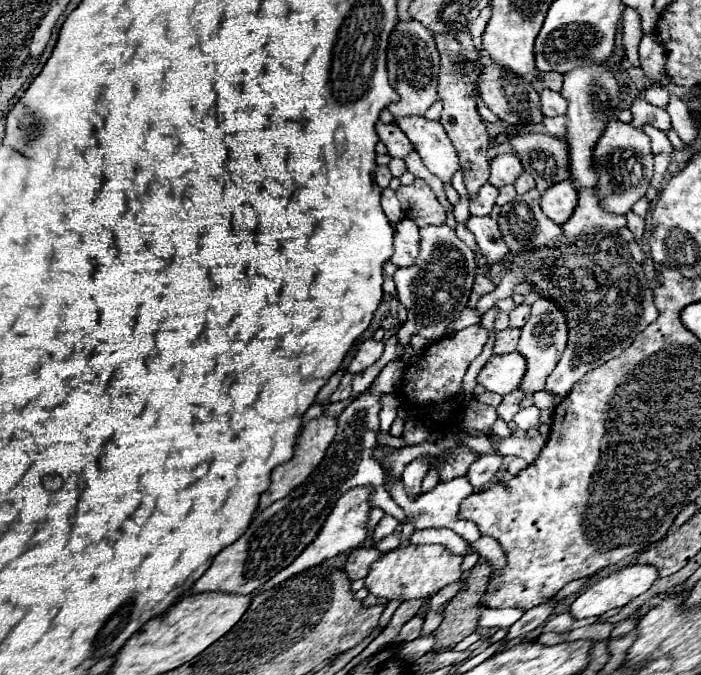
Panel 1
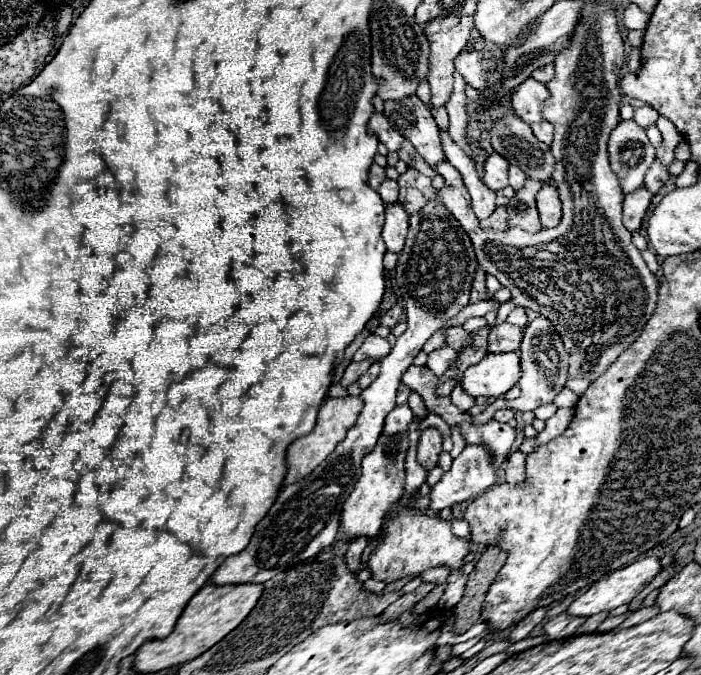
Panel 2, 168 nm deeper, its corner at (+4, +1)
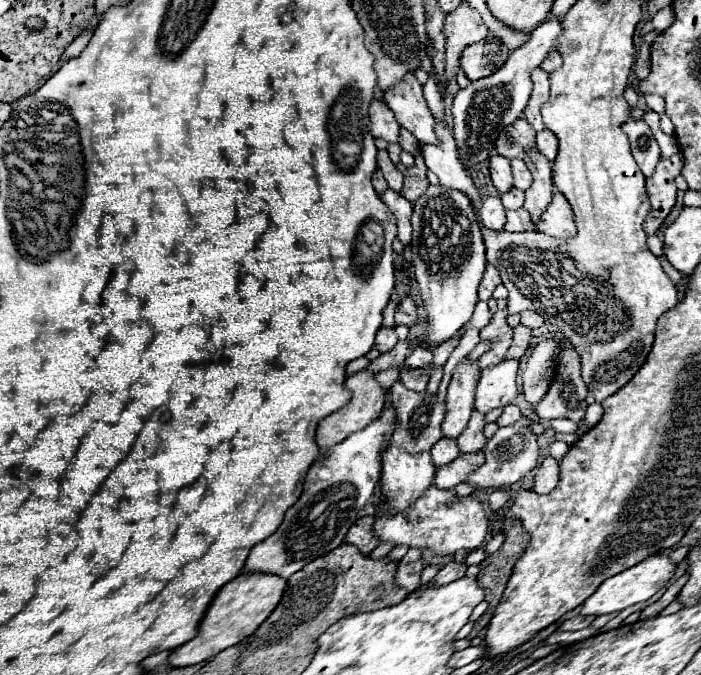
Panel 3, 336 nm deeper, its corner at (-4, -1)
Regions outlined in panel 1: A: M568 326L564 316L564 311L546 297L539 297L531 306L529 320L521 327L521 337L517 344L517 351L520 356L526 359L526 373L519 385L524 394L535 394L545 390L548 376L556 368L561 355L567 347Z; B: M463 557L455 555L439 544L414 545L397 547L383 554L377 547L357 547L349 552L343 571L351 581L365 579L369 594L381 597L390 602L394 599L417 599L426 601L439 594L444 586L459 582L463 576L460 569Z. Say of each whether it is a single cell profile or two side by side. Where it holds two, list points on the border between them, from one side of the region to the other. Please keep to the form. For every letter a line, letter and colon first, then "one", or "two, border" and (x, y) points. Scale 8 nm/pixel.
A: one
B: two, border (383, 554), (371, 563), (365, 578)

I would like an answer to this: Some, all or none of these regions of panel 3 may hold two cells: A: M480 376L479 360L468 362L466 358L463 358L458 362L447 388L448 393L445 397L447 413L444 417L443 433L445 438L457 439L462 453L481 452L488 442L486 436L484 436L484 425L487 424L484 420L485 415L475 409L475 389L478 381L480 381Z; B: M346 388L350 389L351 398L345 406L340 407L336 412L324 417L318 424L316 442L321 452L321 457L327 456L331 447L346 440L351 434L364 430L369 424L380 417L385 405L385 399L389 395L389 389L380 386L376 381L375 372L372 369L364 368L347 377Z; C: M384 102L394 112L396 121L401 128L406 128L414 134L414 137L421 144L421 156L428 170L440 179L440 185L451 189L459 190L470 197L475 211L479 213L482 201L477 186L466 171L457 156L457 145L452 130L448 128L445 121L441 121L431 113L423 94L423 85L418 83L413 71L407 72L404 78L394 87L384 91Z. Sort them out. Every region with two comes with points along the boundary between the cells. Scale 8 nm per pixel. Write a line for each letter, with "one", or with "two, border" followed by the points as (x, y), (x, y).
A: two, border (474, 408), (467, 425), (457, 439)
B: one
C: two, border (434, 116), (433, 128), (436, 139), (421, 145)

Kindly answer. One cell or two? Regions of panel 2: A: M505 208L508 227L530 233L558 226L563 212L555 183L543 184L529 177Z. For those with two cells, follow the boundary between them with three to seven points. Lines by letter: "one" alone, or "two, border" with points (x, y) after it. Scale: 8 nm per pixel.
A: two, border (543, 184), (534, 196), (536, 209), (543, 227)

